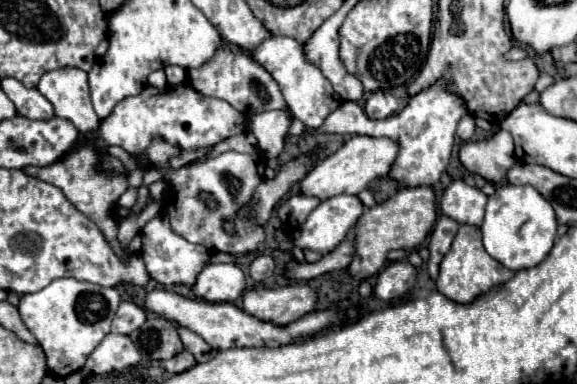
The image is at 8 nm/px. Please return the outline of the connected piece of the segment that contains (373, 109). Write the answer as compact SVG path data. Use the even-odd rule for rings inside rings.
M383 90L371 92L365 100L365 114L373 120L383 120L389 118L391 114L395 114L399 110L399 100Z

